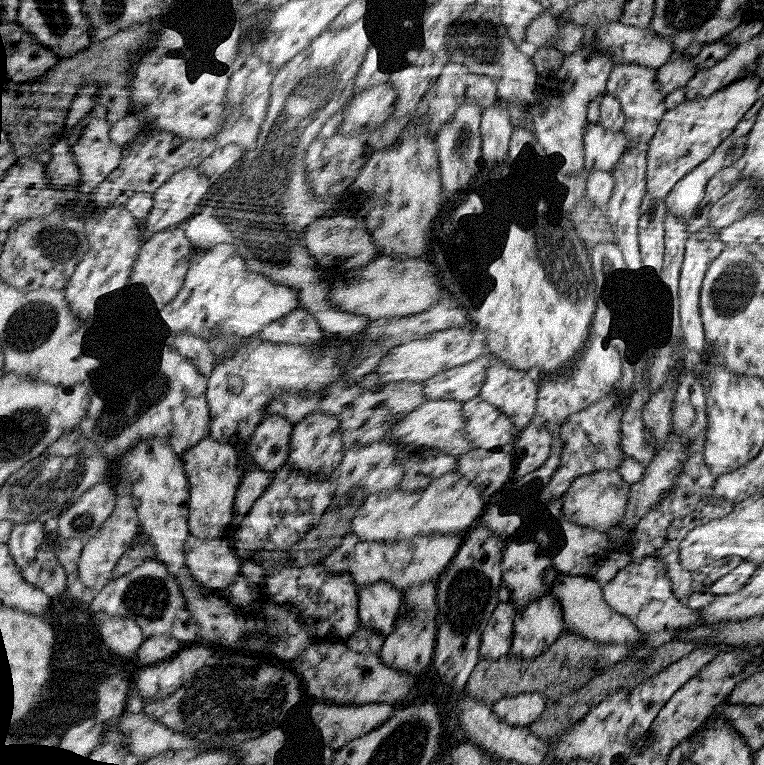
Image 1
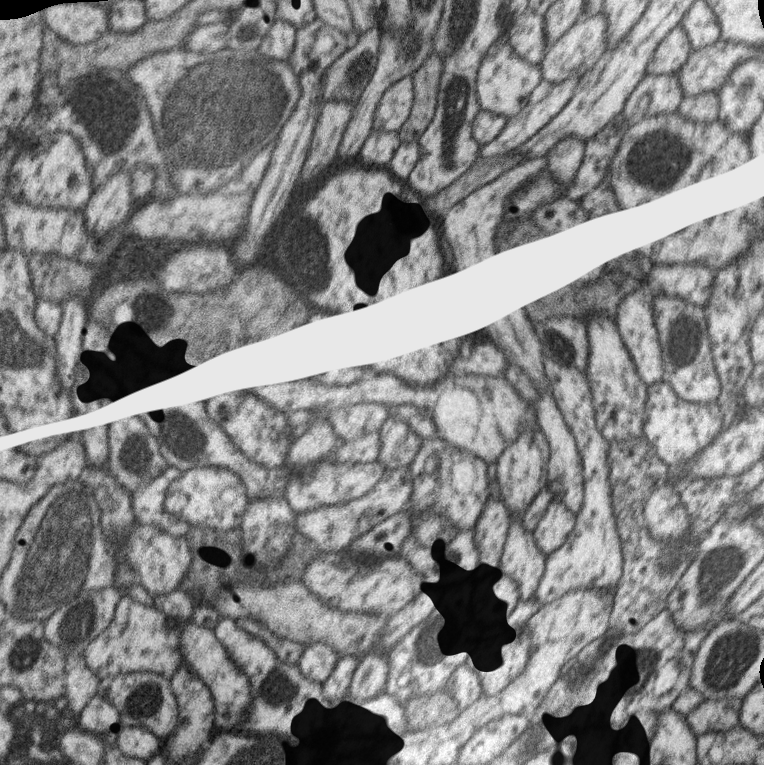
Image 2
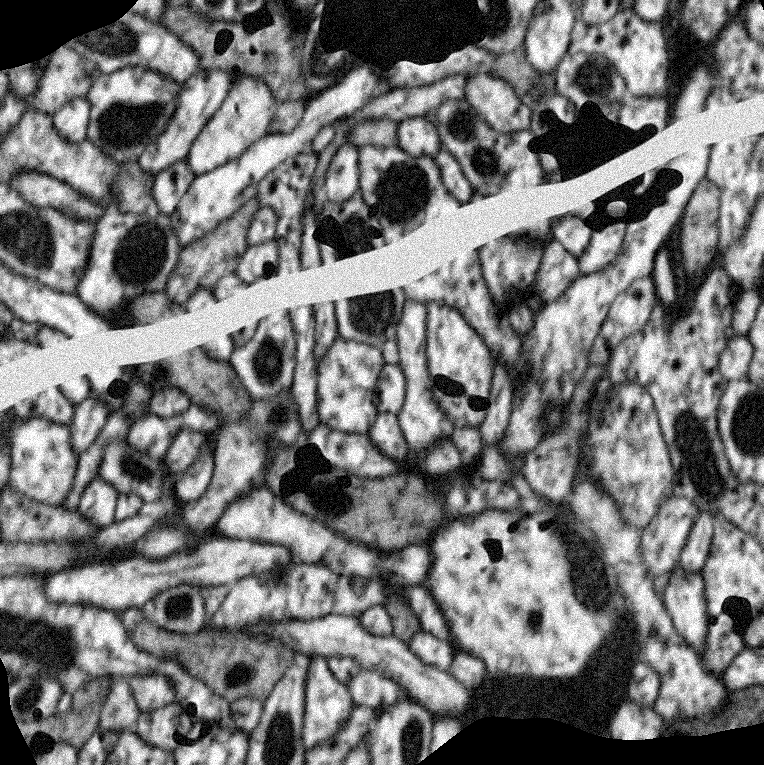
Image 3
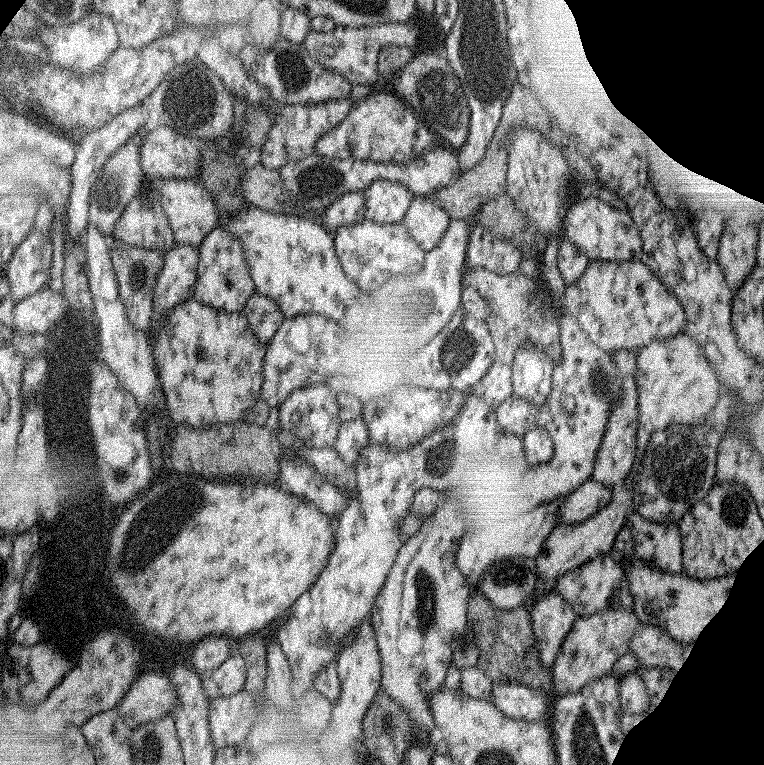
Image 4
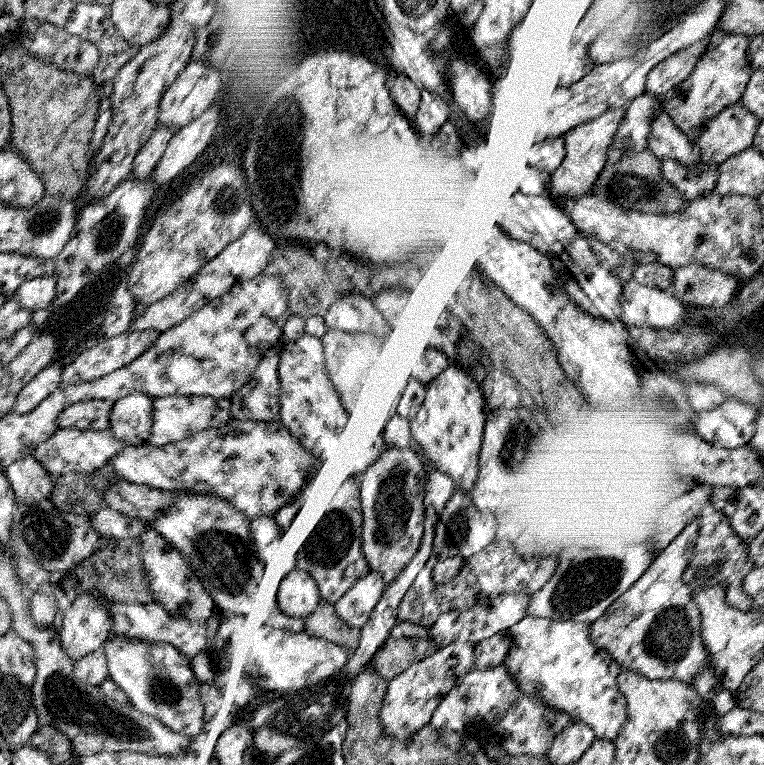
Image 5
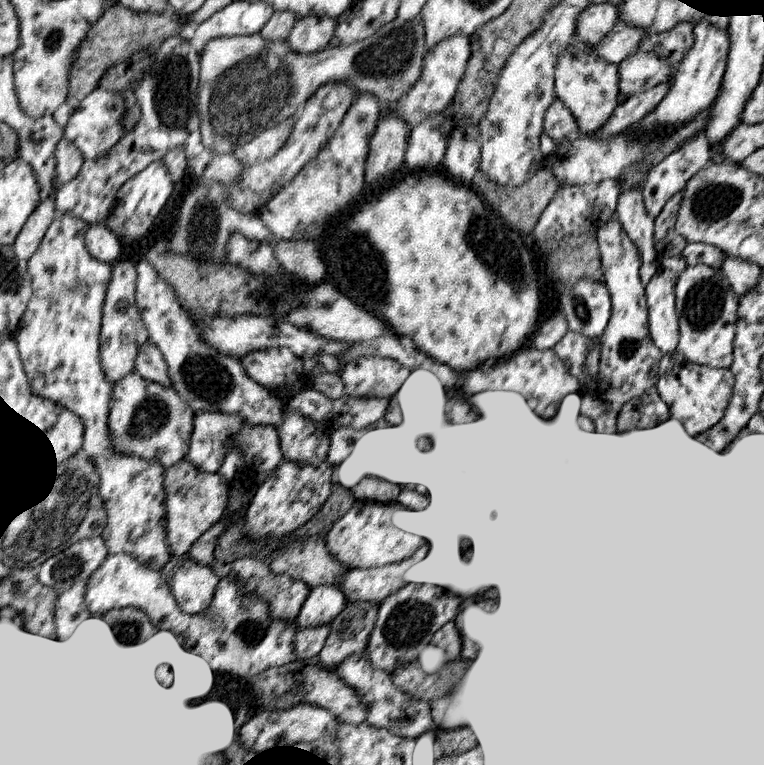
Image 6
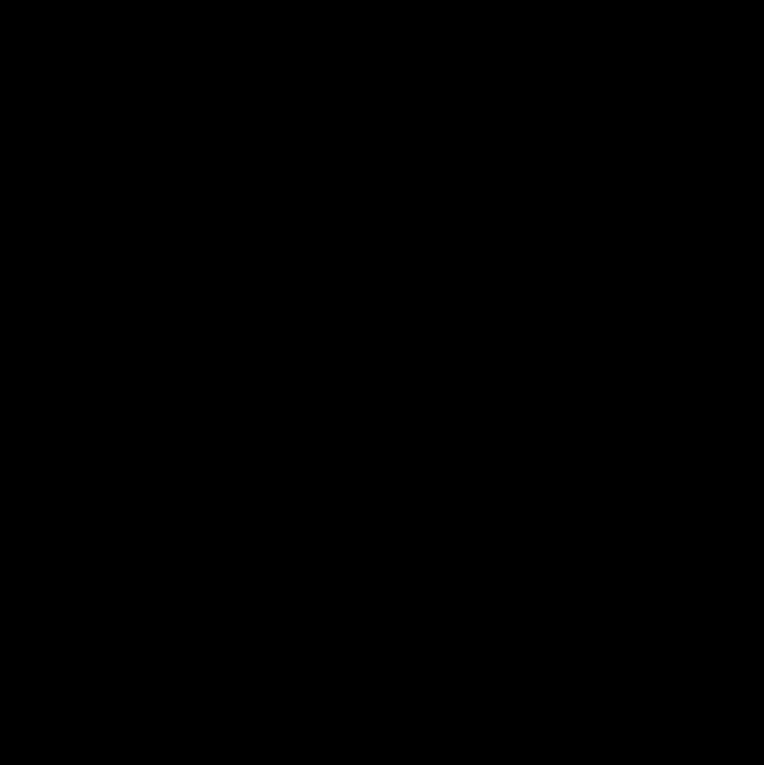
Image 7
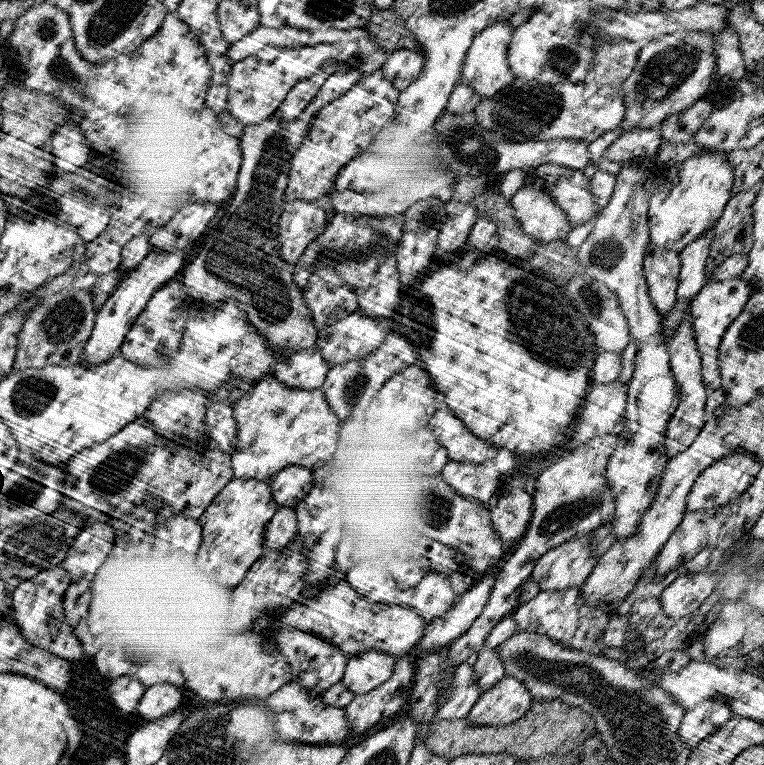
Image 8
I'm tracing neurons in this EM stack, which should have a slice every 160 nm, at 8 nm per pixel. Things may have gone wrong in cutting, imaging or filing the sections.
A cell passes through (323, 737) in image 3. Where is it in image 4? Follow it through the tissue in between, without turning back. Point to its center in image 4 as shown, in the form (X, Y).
(360, 667)

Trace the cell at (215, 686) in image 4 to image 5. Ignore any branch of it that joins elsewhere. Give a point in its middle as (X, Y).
(433, 112)

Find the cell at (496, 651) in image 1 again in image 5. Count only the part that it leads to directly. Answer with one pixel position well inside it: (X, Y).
(491, 653)

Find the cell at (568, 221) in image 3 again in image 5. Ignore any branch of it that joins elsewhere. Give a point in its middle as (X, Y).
(131, 423)

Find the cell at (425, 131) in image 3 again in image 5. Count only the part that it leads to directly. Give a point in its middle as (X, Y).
(300, 596)

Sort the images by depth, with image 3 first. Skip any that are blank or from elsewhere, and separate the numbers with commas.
3, 5, 4, 2, 6, 1, 8

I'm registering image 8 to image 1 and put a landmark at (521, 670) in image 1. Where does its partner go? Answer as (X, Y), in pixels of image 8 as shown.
(493, 725)

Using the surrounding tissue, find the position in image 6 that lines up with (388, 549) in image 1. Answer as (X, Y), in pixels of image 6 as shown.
(349, 572)

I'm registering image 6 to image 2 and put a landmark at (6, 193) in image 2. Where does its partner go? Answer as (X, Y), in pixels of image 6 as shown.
(70, 137)

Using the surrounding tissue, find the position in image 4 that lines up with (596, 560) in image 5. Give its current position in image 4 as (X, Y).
(588, 405)

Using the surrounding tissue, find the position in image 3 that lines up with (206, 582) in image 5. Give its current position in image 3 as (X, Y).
(467, 106)

